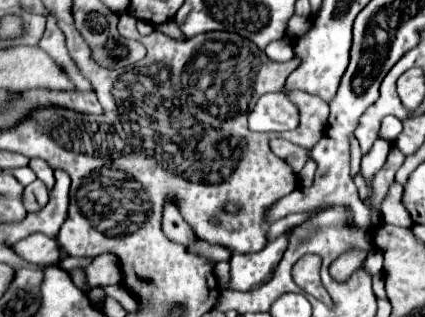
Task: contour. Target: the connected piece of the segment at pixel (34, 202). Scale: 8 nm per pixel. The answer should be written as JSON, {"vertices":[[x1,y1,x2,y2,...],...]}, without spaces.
{"vertices":[[36,179,28,187,24,187,22,201,24,201,26,211,38,211,38,209,42,209,48,203,48,189,46,189,46,185,40,179]]}

